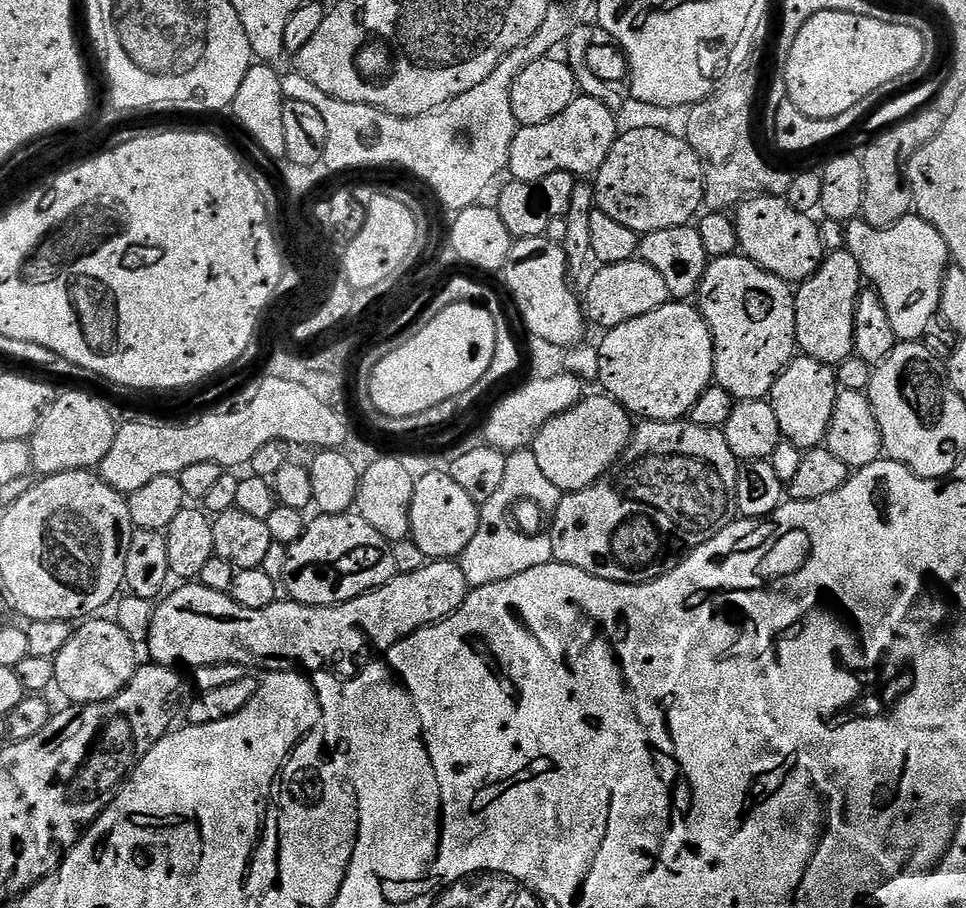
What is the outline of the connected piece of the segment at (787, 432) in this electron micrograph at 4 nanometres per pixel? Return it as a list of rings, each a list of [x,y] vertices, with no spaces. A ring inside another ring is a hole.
[[[803,354],[797,355],[774,382],[770,393],[770,403],[778,418],[781,437],[802,450],[821,447],[828,439],[830,418],[840,391],[833,365],[823,364]]]

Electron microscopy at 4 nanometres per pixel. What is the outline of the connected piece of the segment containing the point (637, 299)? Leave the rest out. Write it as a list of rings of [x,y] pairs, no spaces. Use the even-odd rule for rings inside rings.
[[[641,258],[605,264],[597,269],[589,278],[584,292],[582,288],[584,315],[589,325],[597,324],[600,330],[622,326],[622,322],[630,322],[630,318],[642,318],[642,314],[650,314],[650,310],[658,310],[663,304],[669,303],[665,279]]]

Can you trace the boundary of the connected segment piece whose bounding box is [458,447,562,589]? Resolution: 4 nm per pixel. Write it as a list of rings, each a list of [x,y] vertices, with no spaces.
[[[531,447],[519,448],[517,452],[507,453],[507,457],[502,486],[498,486],[495,494],[480,505],[478,534],[474,534],[470,546],[466,546],[466,550],[458,558],[469,589],[490,586],[490,582],[502,582],[506,578],[514,578],[514,574],[534,570],[534,566],[553,563],[551,535],[521,532],[510,517],[515,505],[522,500],[532,500],[544,514],[555,512],[562,495],[561,490],[554,486],[554,482],[550,482],[550,478],[546,478],[546,474],[542,474],[538,458],[534,458]]]

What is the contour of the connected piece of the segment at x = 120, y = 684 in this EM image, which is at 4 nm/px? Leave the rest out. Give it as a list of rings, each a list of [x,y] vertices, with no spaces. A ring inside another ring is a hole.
[[[88,618],[73,631],[72,636],[54,657],[56,662],[55,687],[72,704],[106,702],[122,691],[134,678],[138,667],[138,644],[122,630],[115,619]]]

